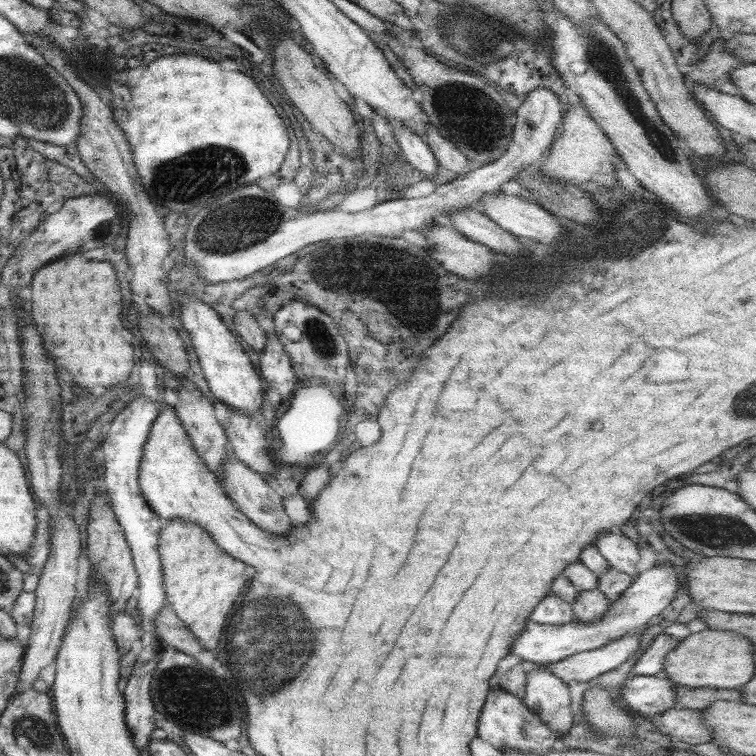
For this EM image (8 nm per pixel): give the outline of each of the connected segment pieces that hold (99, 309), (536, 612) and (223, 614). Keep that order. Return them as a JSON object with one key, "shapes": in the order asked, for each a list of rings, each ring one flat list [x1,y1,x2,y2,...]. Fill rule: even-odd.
{"shapes":[[[82,254,67,255,33,274,29,308,33,327,39,330,53,364,63,368,75,386,97,397,109,386,130,380,136,360,134,348,121,338,119,306,123,298,115,284,117,270,107,261,93,262]],[[547,593,528,614,528,620,547,625,563,625,573,620,572,604,557,595]],[[186,520,166,521,166,525,158,534,157,552,161,565,161,580,164,594,164,604,168,606,185,628,197,639,202,650,213,651,217,642,223,642,223,625,228,614,233,612,237,598,243,592,247,582,245,578,245,565,235,558,227,556,199,526]]]}

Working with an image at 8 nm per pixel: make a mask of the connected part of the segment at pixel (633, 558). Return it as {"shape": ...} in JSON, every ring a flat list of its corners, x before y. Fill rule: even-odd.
{"shape":[[615,530,603,531,597,536,594,547,609,567,635,578,634,566,638,560,638,549,629,538,621,536]]}

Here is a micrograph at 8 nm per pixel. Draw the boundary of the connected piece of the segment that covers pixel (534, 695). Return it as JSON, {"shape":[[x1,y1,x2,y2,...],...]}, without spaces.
{"shape":[[542,665,525,666,527,671,520,698,522,703,550,729,557,731,557,734,565,734,574,721,567,683]]}

